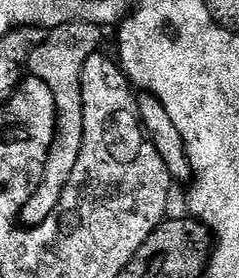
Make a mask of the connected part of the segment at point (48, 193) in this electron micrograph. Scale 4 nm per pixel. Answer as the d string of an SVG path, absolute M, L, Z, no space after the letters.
M77 22L64 24L60 28L49 31L46 38L32 52L29 73L33 77L44 80L52 90L52 95L57 99L58 125L55 128L54 143L49 148L43 180L36 188L28 204L22 209L20 222L23 227L33 228L44 224L52 212L63 205L66 196L66 185L72 180L72 172L76 172L80 152L84 144L84 96L82 95L82 73L84 64L93 54L99 53L102 42L103 27Z

